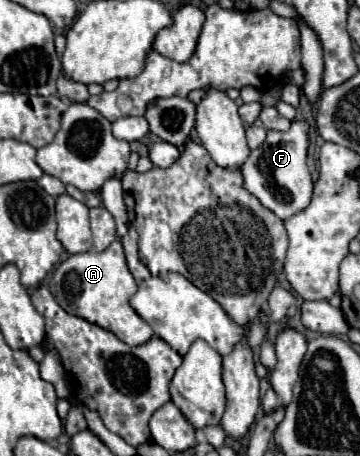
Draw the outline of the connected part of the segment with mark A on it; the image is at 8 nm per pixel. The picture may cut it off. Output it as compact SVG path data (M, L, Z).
M118 239L106 251L76 253L62 261L52 273L50 291L64 311L112 331L126 345L142 345L154 335L152 327L128 303L136 293L136 281L126 267L124 249Z

